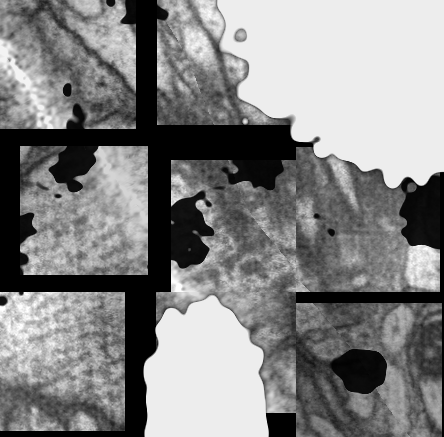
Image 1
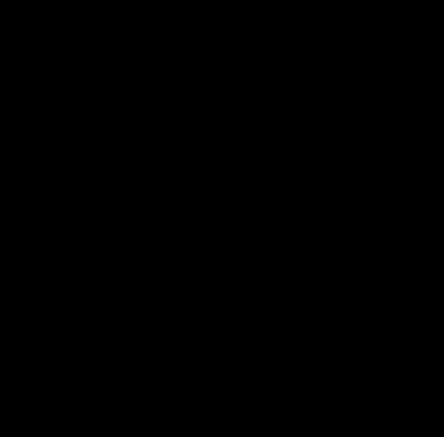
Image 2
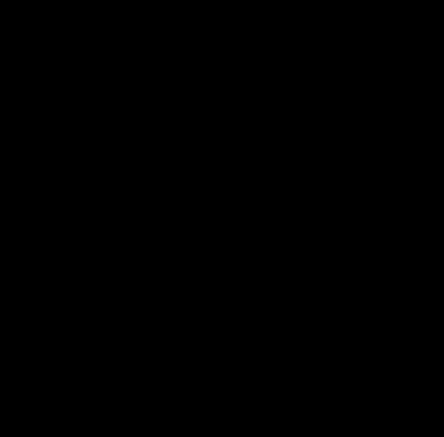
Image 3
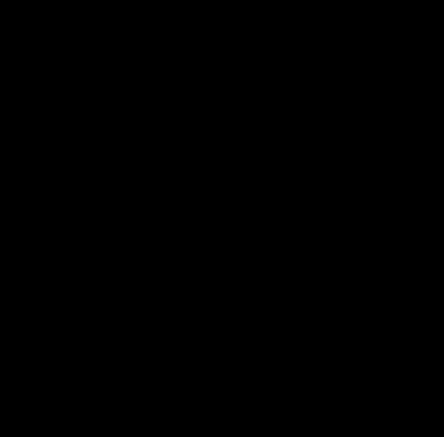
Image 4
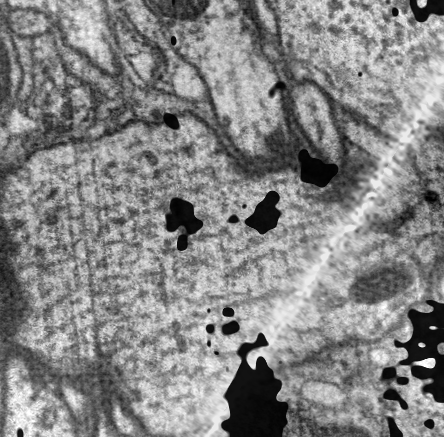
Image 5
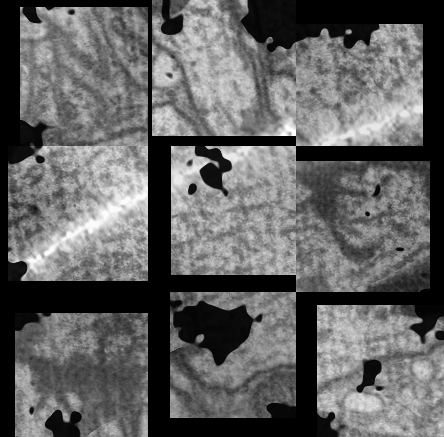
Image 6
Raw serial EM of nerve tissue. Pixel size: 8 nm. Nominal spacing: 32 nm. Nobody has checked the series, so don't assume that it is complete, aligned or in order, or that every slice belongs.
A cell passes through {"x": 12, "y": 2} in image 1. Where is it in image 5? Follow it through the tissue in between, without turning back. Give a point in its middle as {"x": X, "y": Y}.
{"x": 26, "y": 22}

